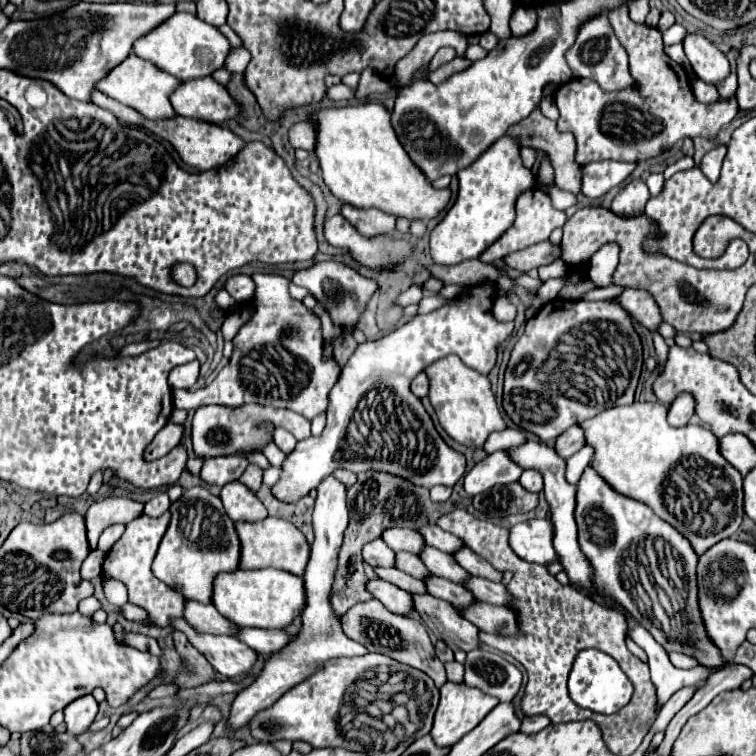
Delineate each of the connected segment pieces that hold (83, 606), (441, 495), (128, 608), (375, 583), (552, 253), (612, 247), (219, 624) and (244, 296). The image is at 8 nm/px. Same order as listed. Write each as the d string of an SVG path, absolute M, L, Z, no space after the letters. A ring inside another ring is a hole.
M88 597L88 599L84 599L84 601L80 603L78 611L80 611L84 617L92 617L100 607L102 607L102 605L100 605L100 601L98 601L96 597Z
M436 485L430 489L432 501L446 501L446 499L450 499L450 495L452 495L452 487L446 487L446 485Z
M127 603L121 607L121 614L127 620L148 623L147 611L139 606Z
M372 579L368 581L368 591L380 599L392 613L396 615L408 615L412 609L412 595L402 591L400 587L388 583L388 581L382 581L382 579Z
M544 241L544 243L536 243L532 247L526 247L518 253L504 257L504 263L506 263L506 267L514 267L514 269L528 273L530 269L538 269L542 265L548 265L548 263L560 259L560 257L562 257L560 245Z
M604 243L592 257L590 257L590 269L588 277L598 285L598 287L608 287L612 285L612 273L618 263L618 245L616 243Z
M188 601L184 607L184 619L190 621L190 625L198 633L208 633L208 635L234 635L236 625L224 619L214 605L202 605L198 601Z
M238 273L238 275L232 275L228 277L226 281L226 291L236 299L236 303L246 303L254 297L256 293L256 283L252 281L250 275L244 275L244 273Z

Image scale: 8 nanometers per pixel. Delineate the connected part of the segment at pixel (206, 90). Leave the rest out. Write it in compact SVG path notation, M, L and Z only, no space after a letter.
M212 77L182 83L170 95L170 101L178 115L202 119L208 123L230 121L240 111L240 103Z

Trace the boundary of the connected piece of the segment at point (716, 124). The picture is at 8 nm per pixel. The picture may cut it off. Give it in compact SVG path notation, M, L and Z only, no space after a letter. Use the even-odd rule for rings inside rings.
M628 5L608 11L610 25L626 49L629 69L636 79L634 89L604 93L592 79L570 79L556 91L556 105L560 109L558 129L576 137L576 163L580 167L604 159L614 161L648 161L660 157L664 151L686 137L716 139L720 129L738 113L736 99L722 99L714 105L698 103L686 71L680 73L668 65L670 57L664 53L662 33L646 23L634 23L628 15Z

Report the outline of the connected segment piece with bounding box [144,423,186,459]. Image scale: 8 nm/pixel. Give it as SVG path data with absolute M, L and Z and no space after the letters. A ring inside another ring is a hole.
M168 423L168 425L154 437L154 441L148 445L144 457L146 457L146 459L158 459L158 457L166 455L170 449L174 449L174 447L182 441L184 431L186 431L186 425Z

